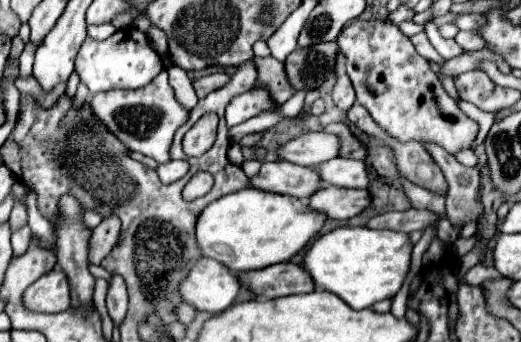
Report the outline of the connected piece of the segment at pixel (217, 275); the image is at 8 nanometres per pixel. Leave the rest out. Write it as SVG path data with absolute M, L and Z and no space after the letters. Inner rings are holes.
M202 258L196 268L180 284L180 294L184 302L192 304L196 310L206 310L220 314L230 308L242 288L238 274L228 270L218 260Z

